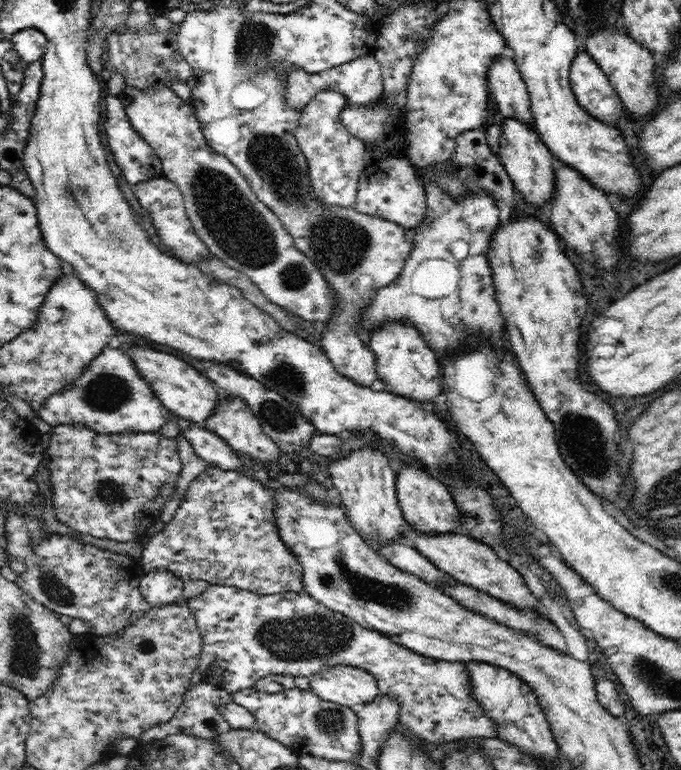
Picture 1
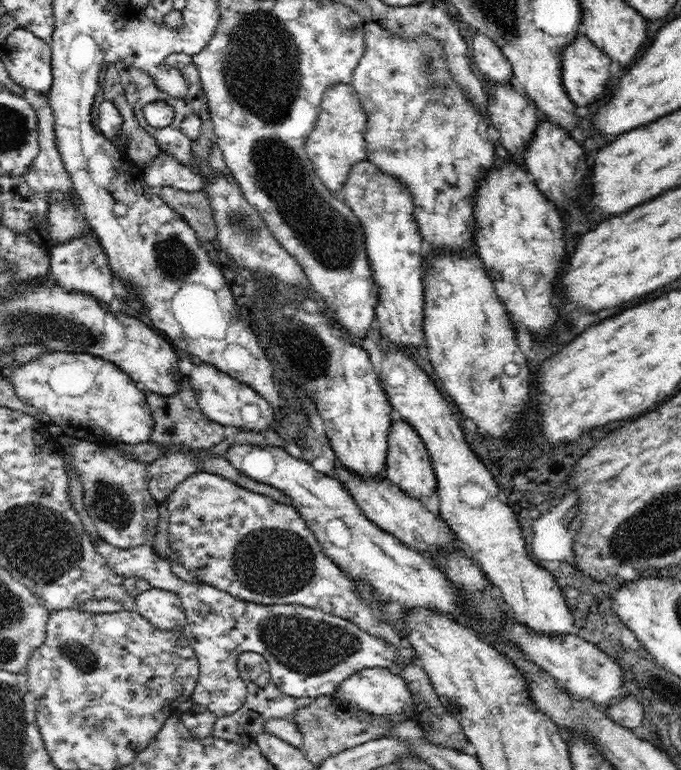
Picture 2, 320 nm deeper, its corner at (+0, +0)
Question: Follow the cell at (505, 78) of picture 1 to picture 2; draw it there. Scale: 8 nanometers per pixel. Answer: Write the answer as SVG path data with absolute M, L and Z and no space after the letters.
M482 32L475 34L470 54L488 84L510 83L513 75L510 61L488 35Z

